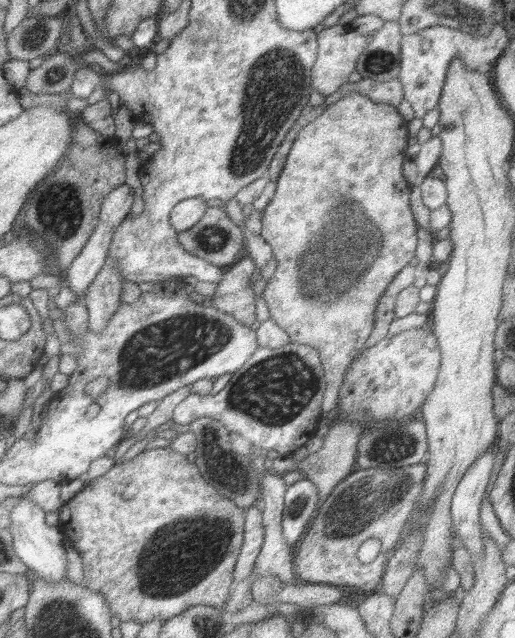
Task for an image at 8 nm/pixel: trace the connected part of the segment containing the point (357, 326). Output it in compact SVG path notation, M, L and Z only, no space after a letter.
M350 92L348 96L344 96L338 102L330 104L318 118L308 122L298 132L298 136L296 136L296 140L294 140L294 144L290 148L290 154L286 158L286 164L282 168L282 174L276 180L274 198L268 202L268 206L262 212L262 232L260 232L260 236L272 248L272 258L276 260L276 272L270 276L262 298L264 298L266 308L270 312L270 320L274 324L278 324L290 336L290 342L306 344L306 346L318 350L320 362L322 362L322 368L324 368L324 378L326 378L326 392L324 392L324 400L322 400L320 418L326 416L328 422L334 418L334 412L336 412L336 406L338 406L338 390L342 386L342 376L346 374L346 368L350 366L350 362L358 354L358 350L364 346L364 342L366 342L366 338L368 338L368 334L372 330L372 322L374 322L378 300L382 298L382 294L386 292L388 284L394 280L394 276L402 268L406 268L412 258L416 258L418 238L416 238L416 222L412 218L410 202L408 202L410 184L402 176L402 162L406 158L406 150L404 148L408 148L406 140L410 138L406 126L408 126L408 122L398 114L396 106L376 104L368 96L362 96L358 92Z

